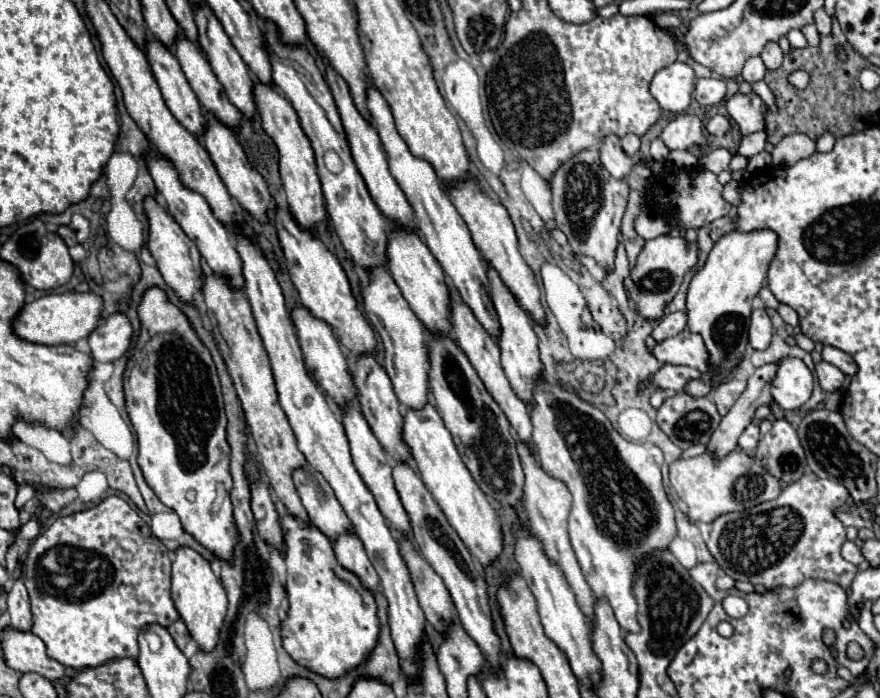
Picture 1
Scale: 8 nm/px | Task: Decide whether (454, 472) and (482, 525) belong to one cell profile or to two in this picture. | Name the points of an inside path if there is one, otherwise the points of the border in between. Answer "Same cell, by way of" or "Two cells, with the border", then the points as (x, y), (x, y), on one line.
Same cell, by way of (461, 499)

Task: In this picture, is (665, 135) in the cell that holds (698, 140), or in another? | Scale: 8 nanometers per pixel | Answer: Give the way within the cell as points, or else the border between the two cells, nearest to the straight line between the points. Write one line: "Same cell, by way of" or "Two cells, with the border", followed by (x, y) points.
Same cell, by way of (681, 139)

